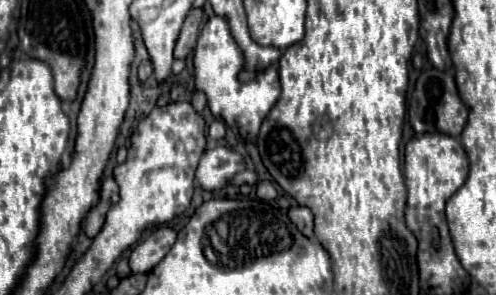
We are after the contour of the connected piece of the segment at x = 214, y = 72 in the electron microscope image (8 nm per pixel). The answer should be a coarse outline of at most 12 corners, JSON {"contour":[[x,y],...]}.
{"contour":[[221,16],[193,52],[209,110],[253,142],[279,98],[273,66],[239,82],[243,54]]}

